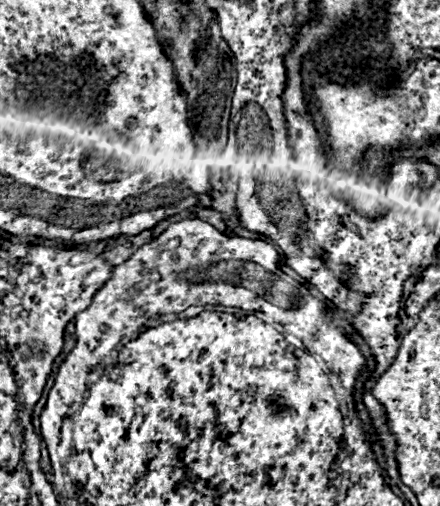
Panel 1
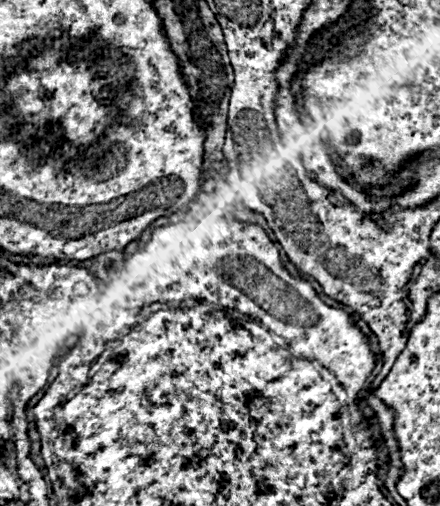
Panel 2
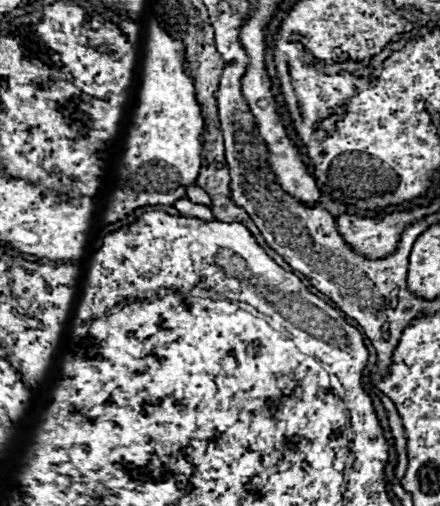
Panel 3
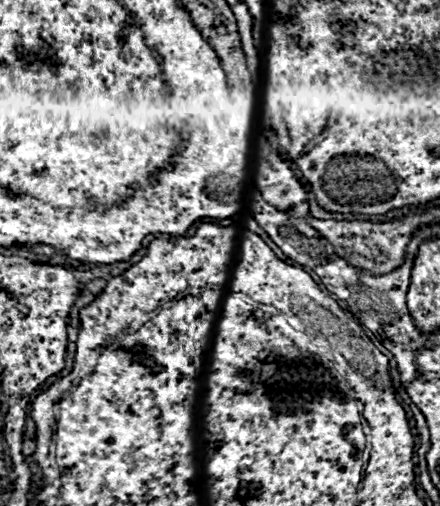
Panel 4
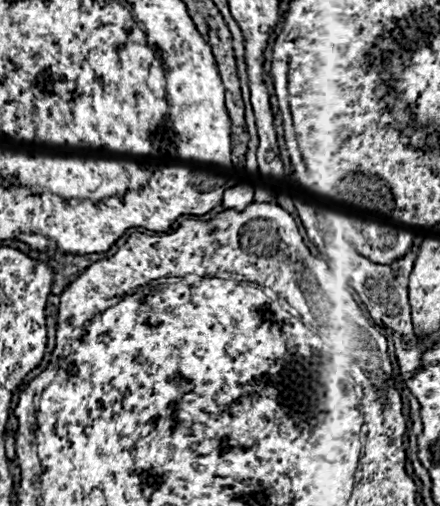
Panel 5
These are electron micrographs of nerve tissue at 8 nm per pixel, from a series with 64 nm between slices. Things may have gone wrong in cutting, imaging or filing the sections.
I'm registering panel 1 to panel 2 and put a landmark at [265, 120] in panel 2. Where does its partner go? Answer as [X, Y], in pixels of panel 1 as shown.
[266, 111]

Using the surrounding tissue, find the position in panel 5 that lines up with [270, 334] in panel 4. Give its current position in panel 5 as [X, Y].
[290, 343]

